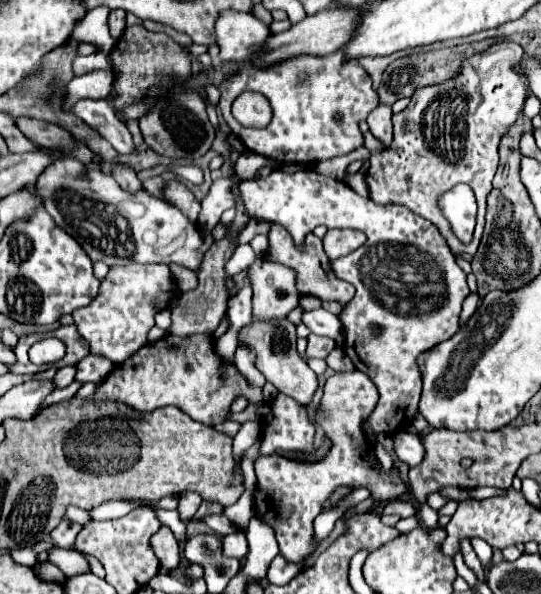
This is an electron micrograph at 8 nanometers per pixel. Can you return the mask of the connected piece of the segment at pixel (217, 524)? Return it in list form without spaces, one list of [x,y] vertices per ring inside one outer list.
[[[211,515],[211,517],[205,517],[203,523],[207,523],[207,525],[209,525],[215,533],[219,533],[219,535],[233,533],[231,523],[227,523],[227,519],[223,519],[223,515]]]

